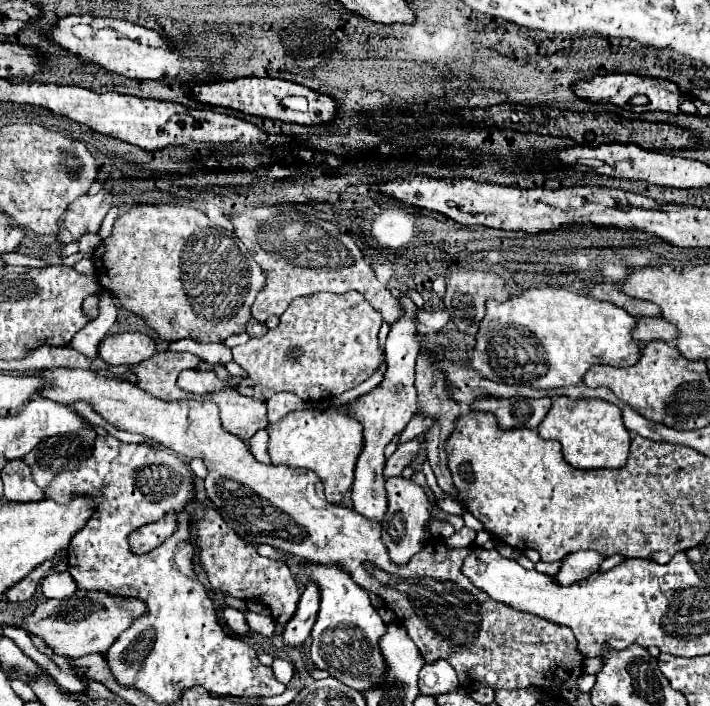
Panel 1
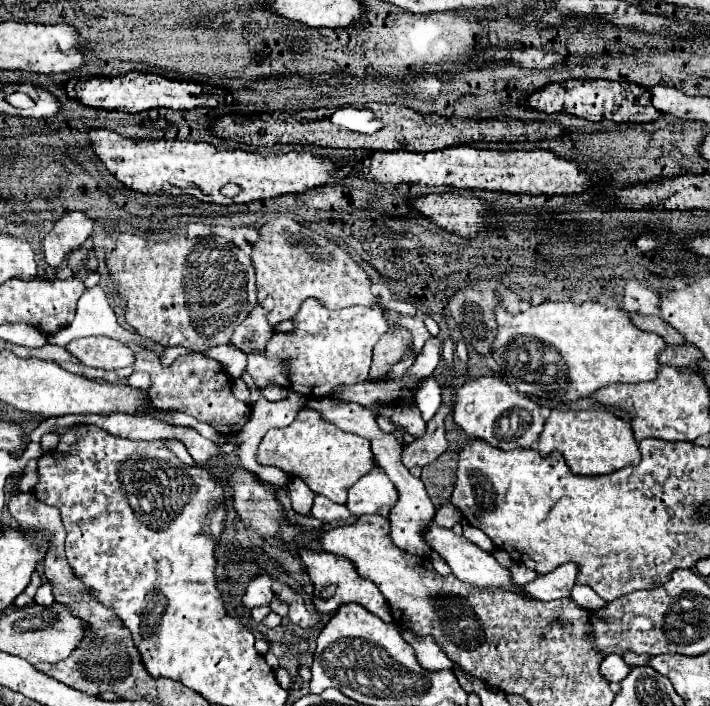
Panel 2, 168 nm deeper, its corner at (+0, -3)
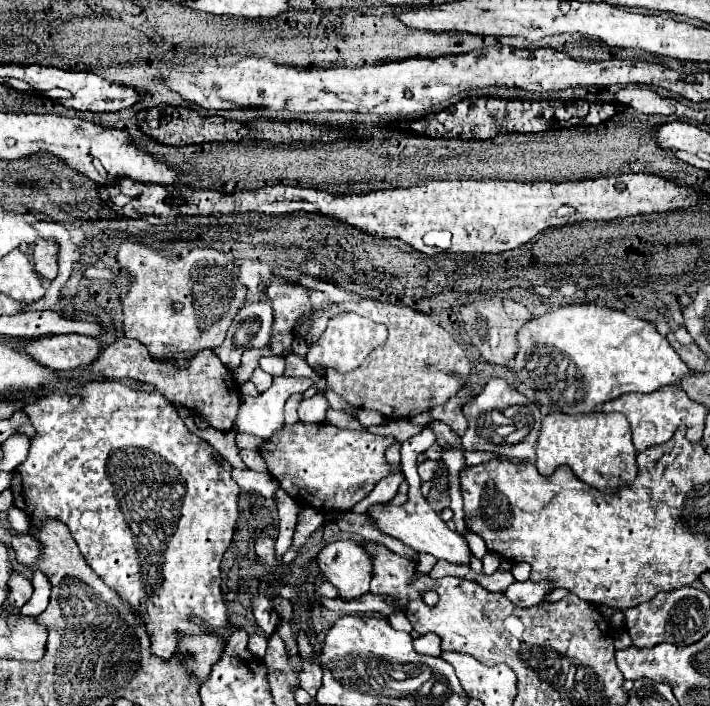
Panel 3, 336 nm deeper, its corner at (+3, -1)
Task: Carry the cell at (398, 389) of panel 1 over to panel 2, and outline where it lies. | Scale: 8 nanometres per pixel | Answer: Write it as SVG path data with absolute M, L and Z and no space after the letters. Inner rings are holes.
M376 466L372 472L362 476L350 490L346 508L352 514L376 514L382 506L394 506L398 500L396 486L384 476L384 472Z

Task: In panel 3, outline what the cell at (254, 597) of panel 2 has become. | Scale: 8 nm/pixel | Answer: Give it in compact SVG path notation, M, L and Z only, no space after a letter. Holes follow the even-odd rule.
M279 488L273 498L277 500L277 510L279 510L279 536L275 540L275 554L277 558L281 558L293 540L297 524L297 502L283 488Z

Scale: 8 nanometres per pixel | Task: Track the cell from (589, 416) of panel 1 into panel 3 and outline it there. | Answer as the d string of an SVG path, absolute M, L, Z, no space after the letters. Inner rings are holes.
M553 412L543 418L537 440L537 470L543 476L555 472L557 466L569 466L575 476L589 486L611 494L621 484L631 484L637 476L637 450L631 442L629 422L621 414L589 412L589 414L563 414Z

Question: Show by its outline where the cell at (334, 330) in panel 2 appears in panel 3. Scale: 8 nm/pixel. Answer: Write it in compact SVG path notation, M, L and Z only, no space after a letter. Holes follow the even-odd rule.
M343 312L329 320L325 332L321 334L321 340L307 344L309 352L305 360L311 368L315 368L321 374L325 374L327 368L337 370L339 374L347 374L347 372L353 372L357 366L361 366L361 362L367 358L373 346L383 344L385 338L387 338L387 328L383 324L377 324L355 312Z

